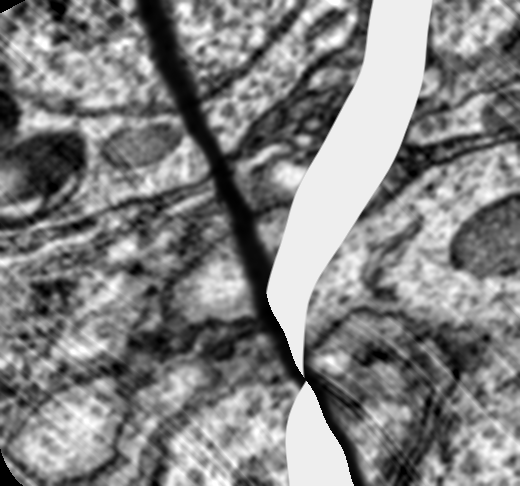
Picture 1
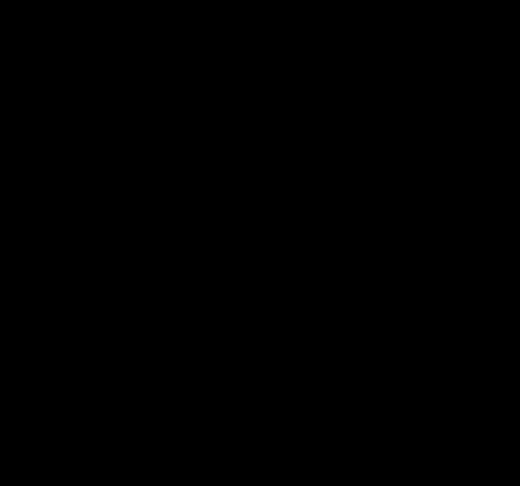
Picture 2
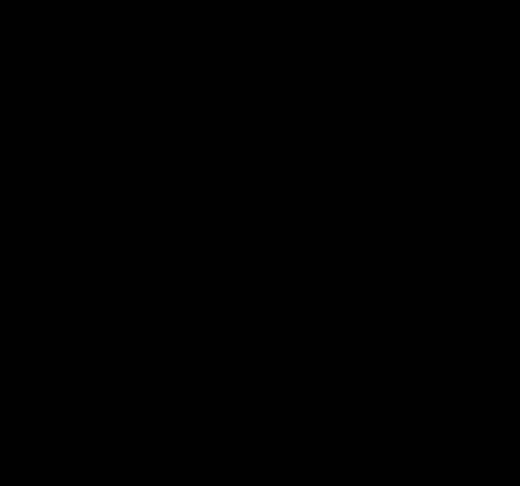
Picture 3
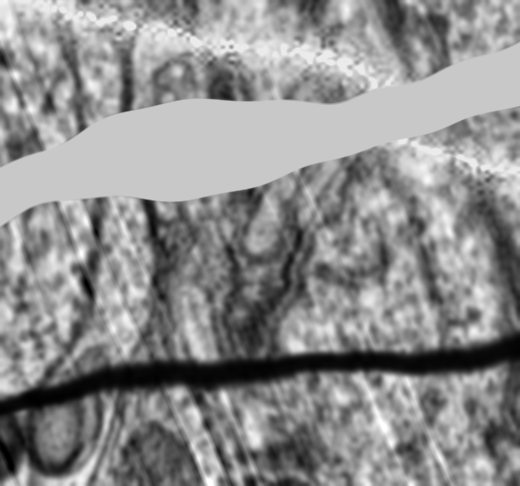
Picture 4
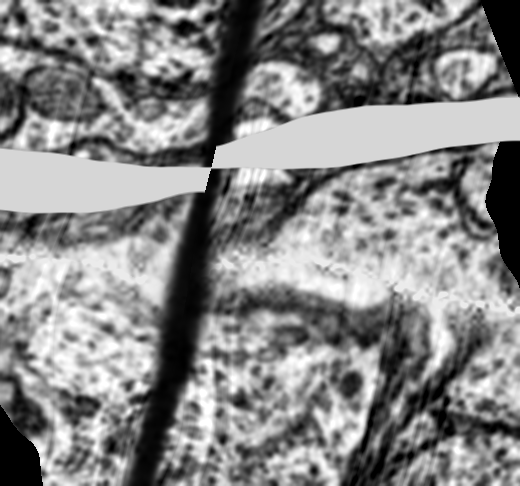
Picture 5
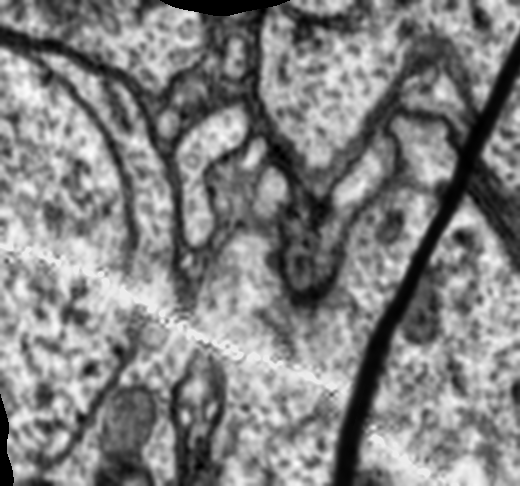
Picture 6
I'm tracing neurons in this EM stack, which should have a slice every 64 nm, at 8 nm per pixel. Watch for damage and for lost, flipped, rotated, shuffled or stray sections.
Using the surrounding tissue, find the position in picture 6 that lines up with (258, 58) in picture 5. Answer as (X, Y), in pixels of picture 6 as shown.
(169, 153)

